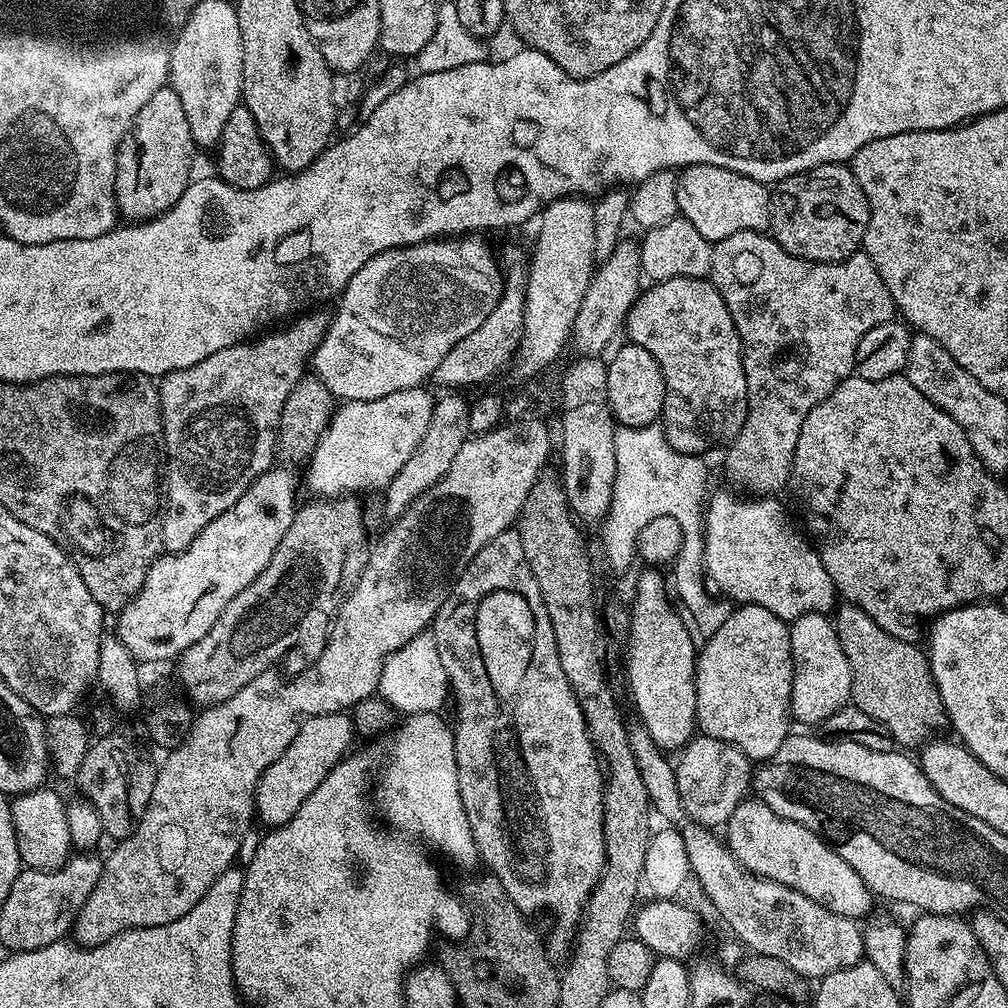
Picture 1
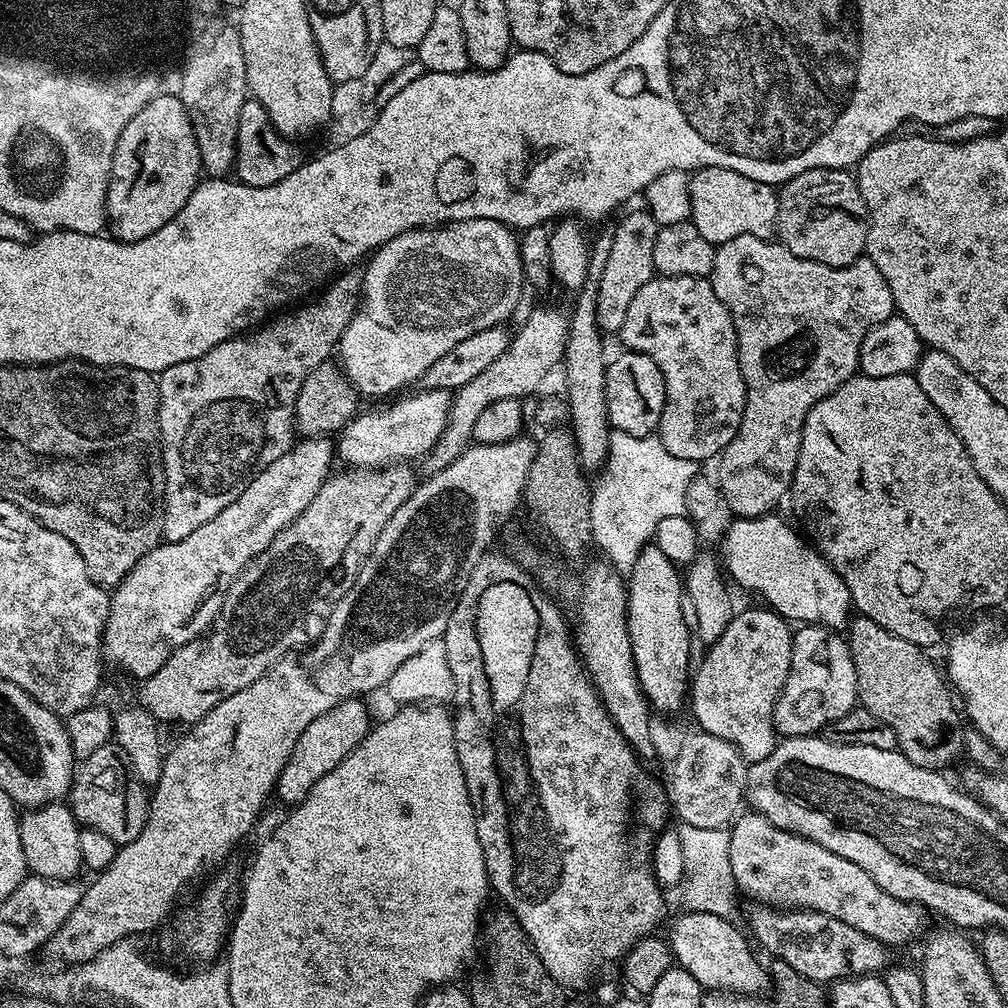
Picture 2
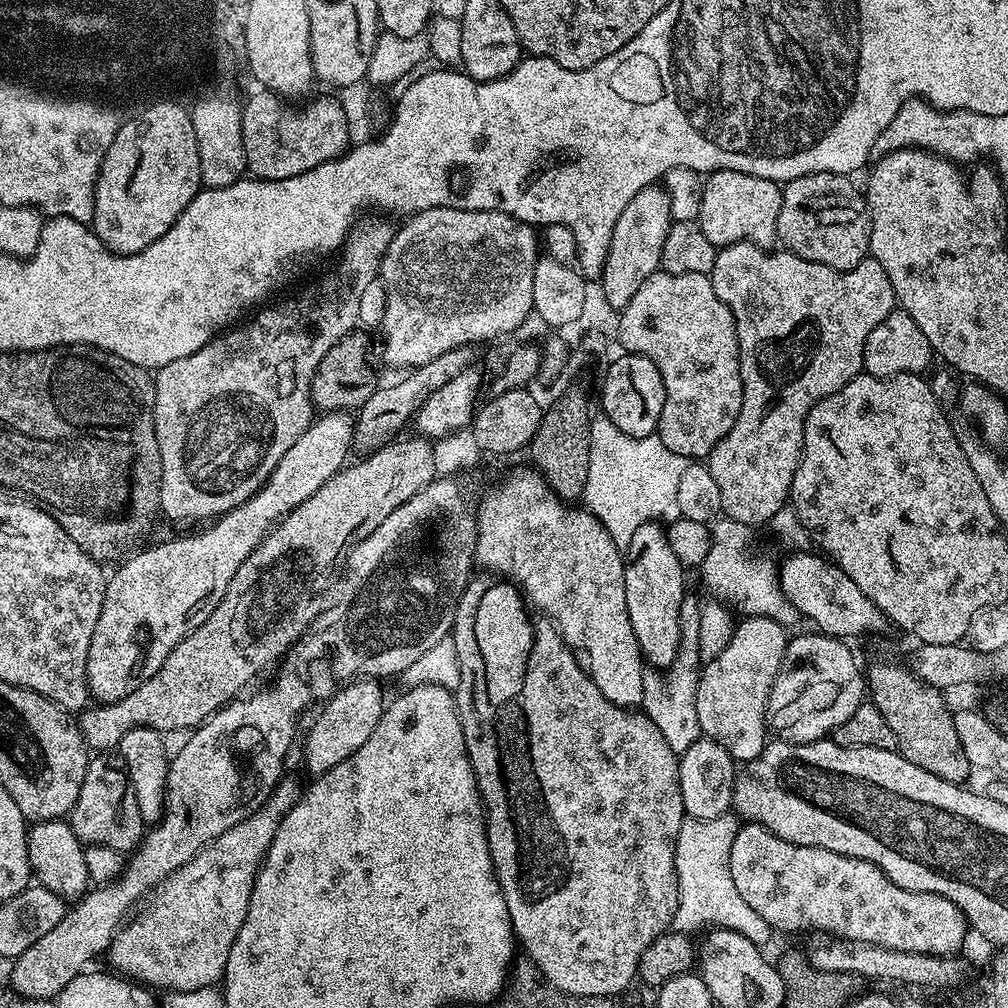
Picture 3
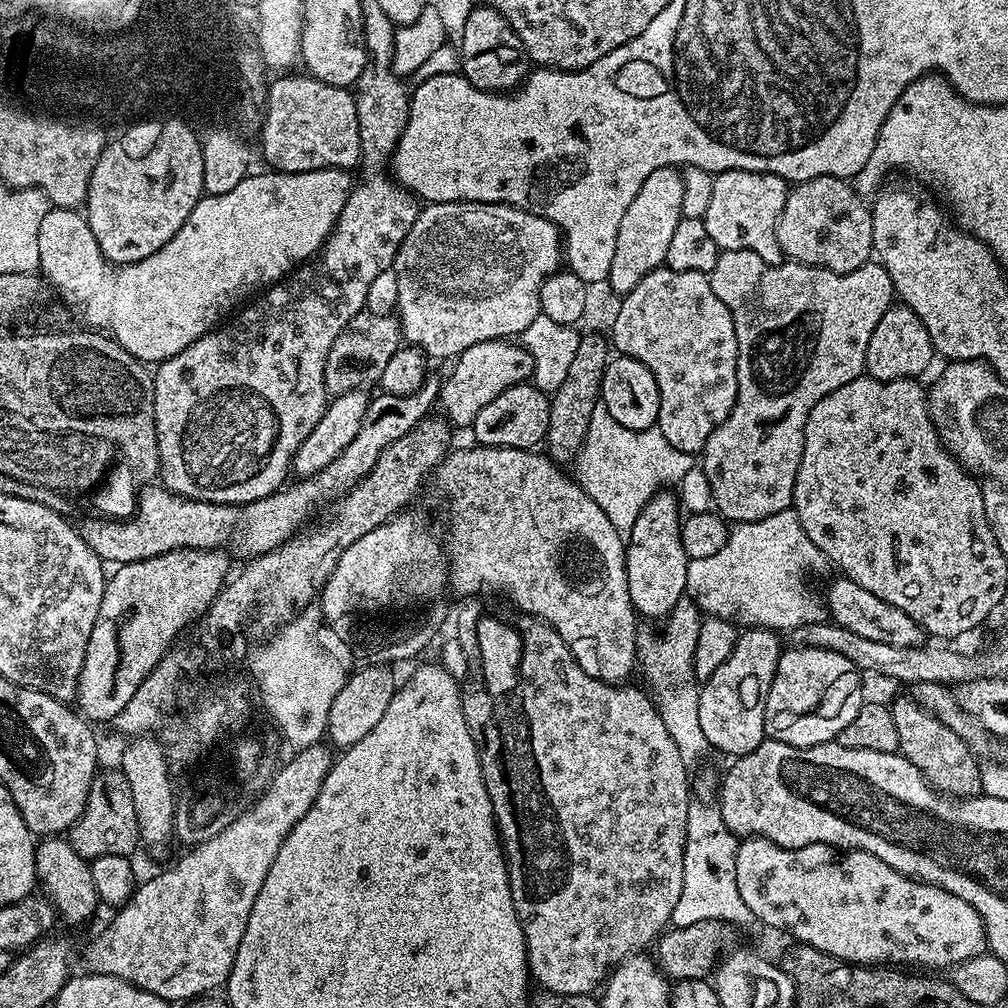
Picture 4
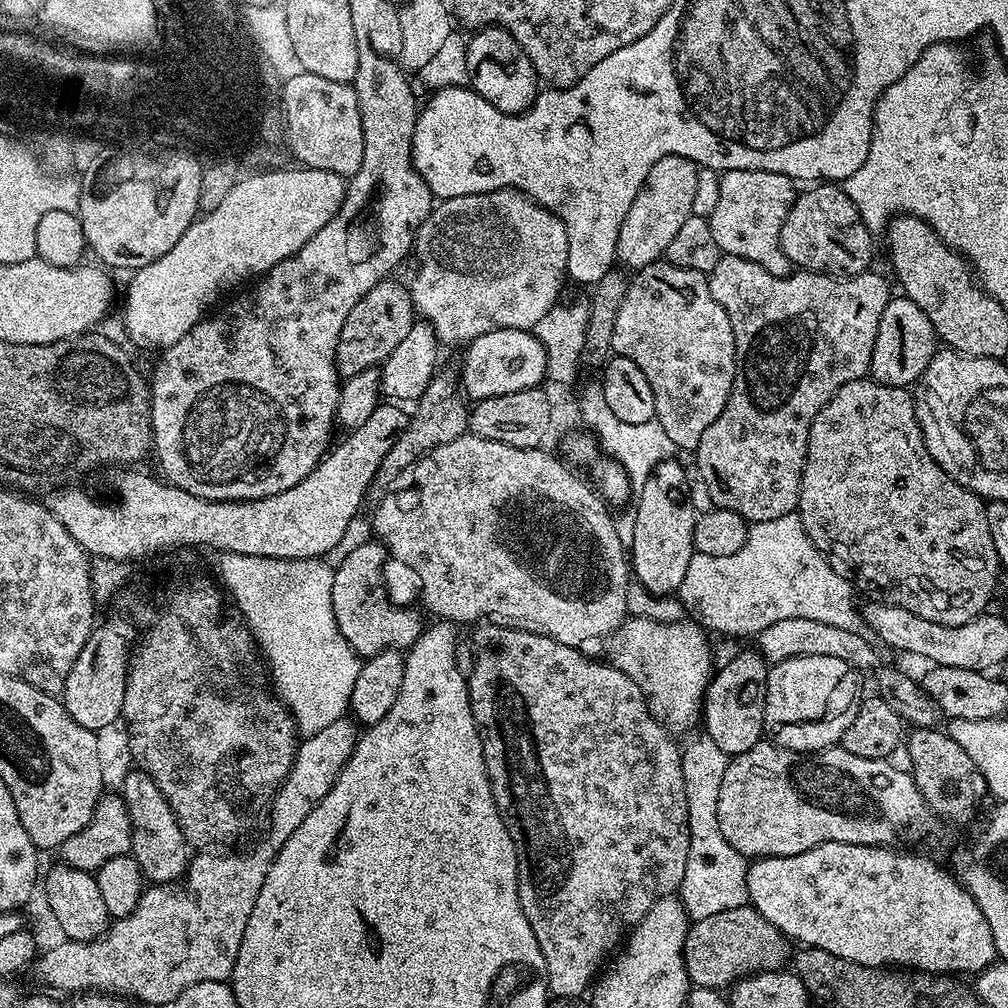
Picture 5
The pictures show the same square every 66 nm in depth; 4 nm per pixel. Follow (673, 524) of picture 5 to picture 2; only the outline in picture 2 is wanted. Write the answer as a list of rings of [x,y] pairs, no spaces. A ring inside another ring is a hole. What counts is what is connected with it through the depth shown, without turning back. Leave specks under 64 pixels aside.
[[[649,542],[636,556],[632,573],[626,578],[628,594],[628,633],[630,646],[634,650],[634,666],[638,674],[640,688],[648,699],[649,705],[657,713],[676,712],[685,707],[690,692],[690,630],[686,630],[686,621],[682,619],[682,606],[686,603],[685,589],[682,587],[682,572],[672,563],[654,542]]]

